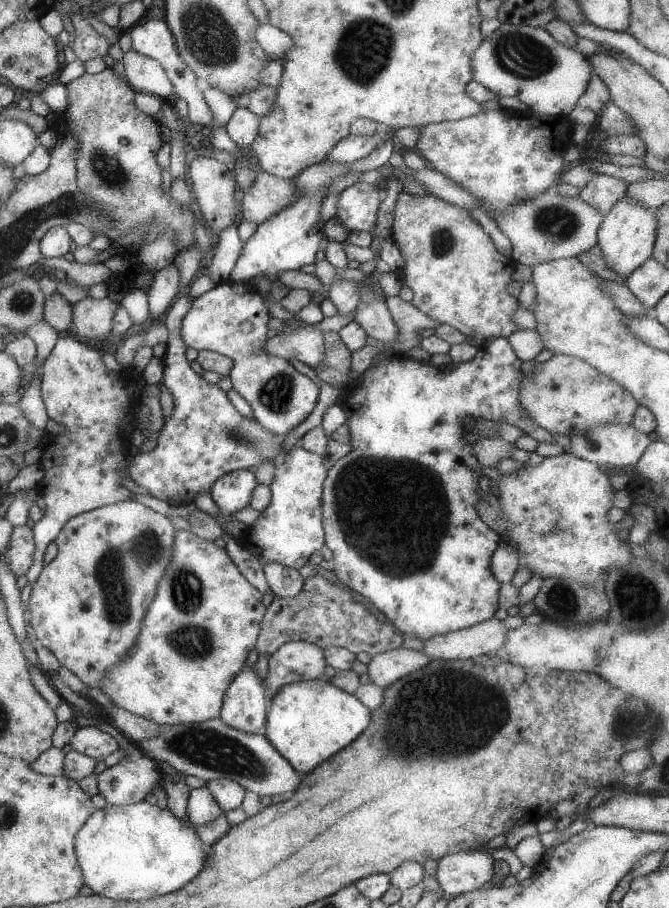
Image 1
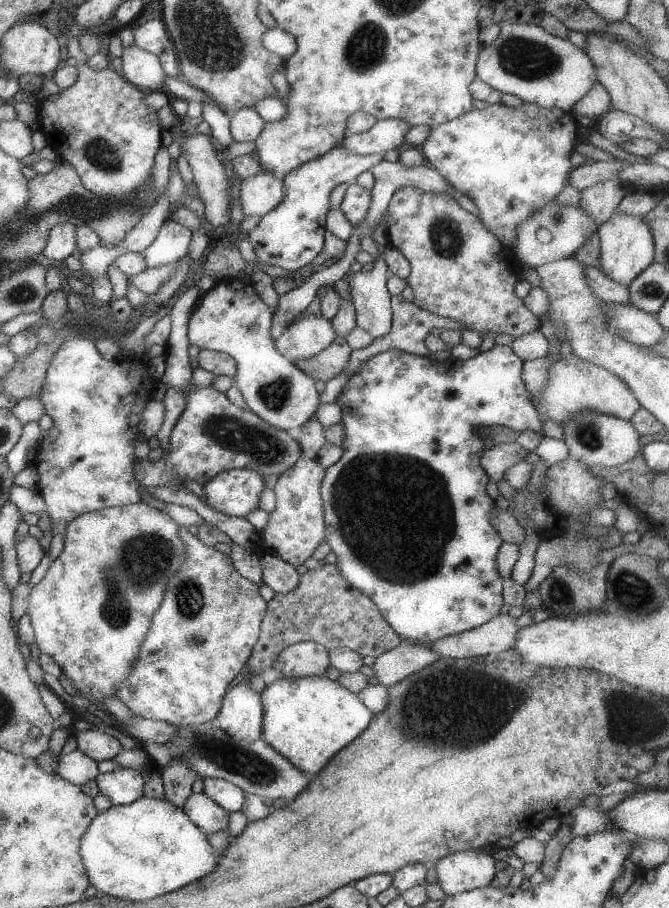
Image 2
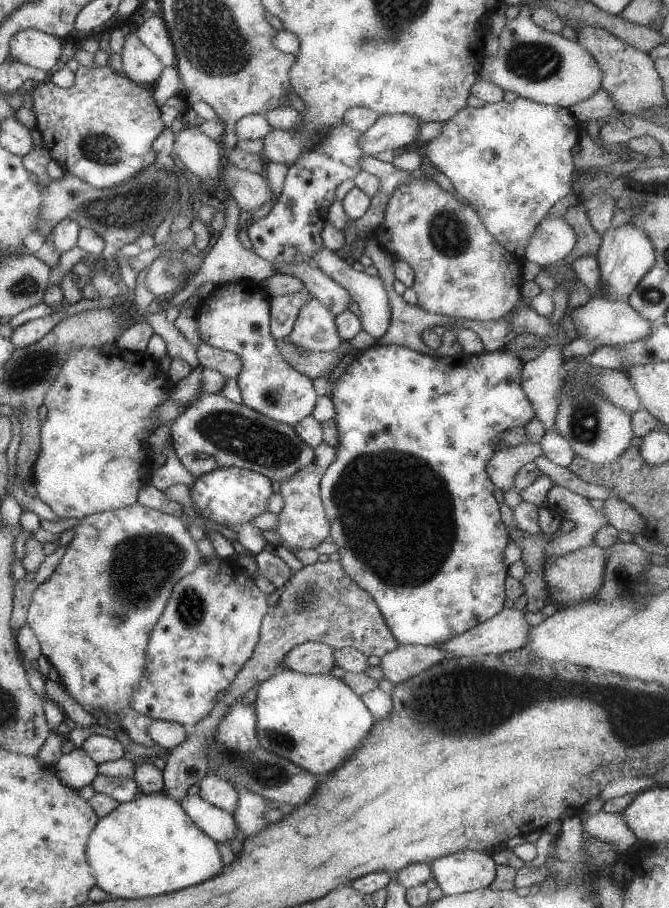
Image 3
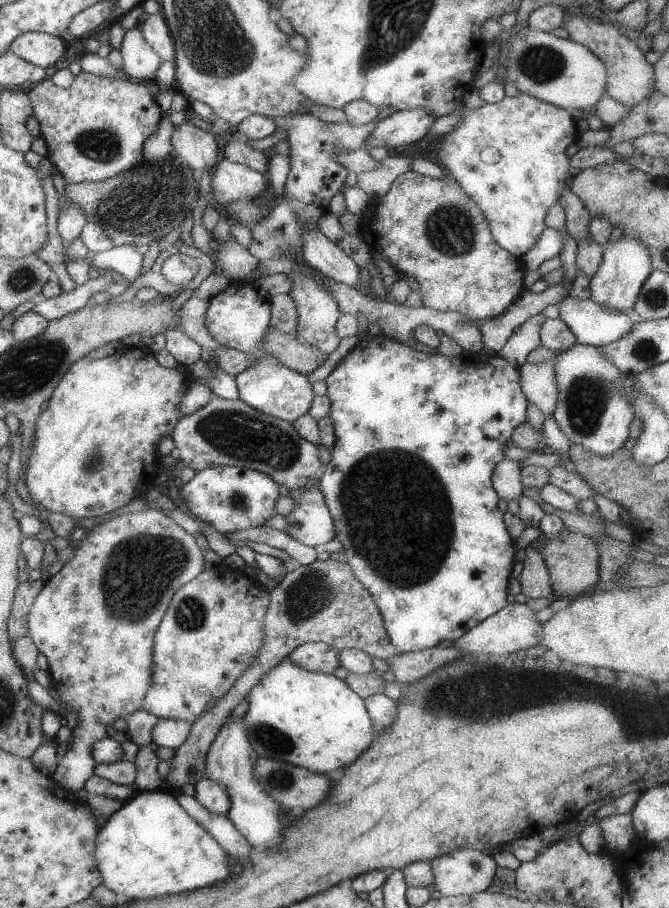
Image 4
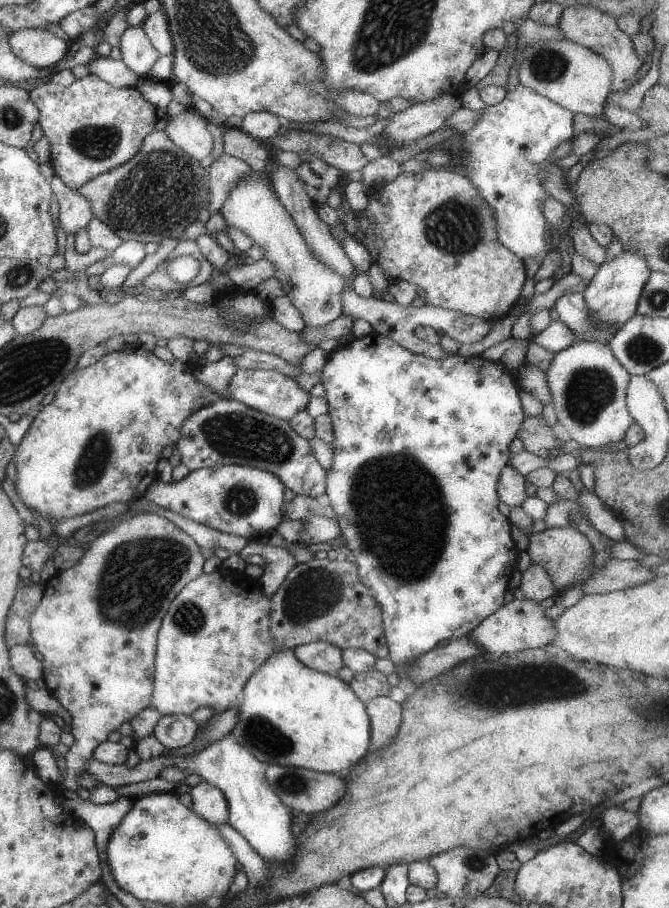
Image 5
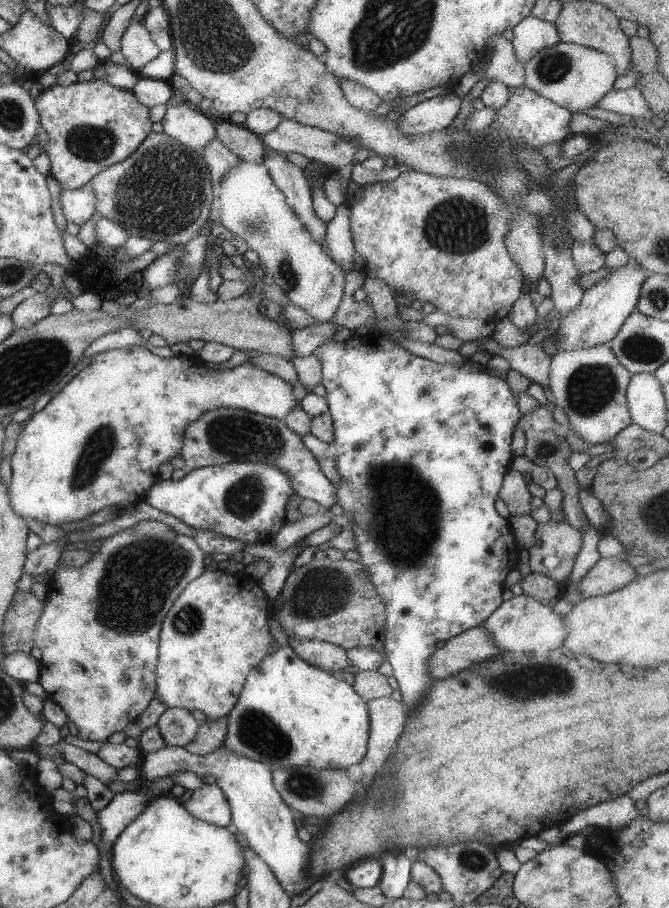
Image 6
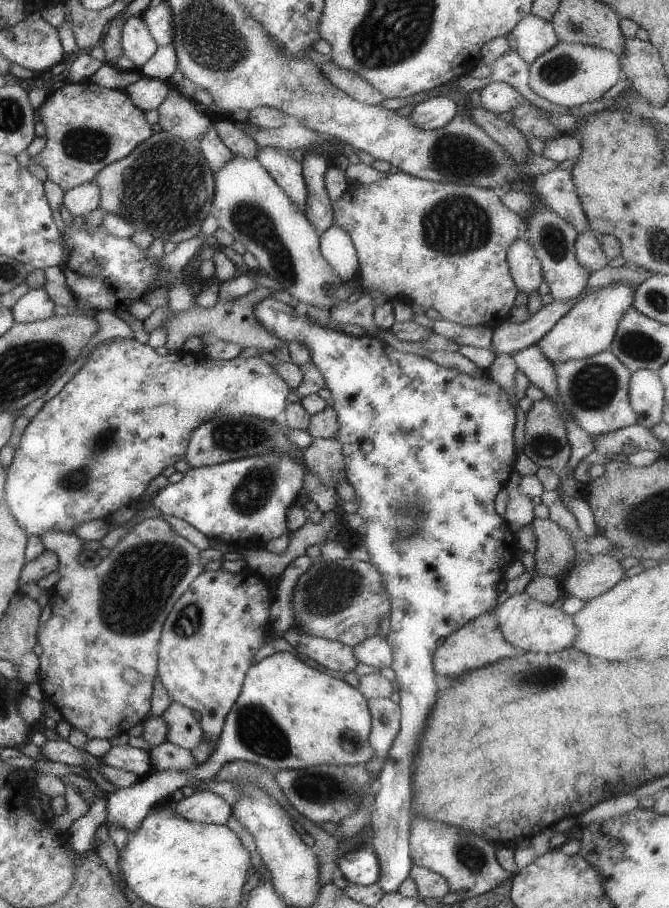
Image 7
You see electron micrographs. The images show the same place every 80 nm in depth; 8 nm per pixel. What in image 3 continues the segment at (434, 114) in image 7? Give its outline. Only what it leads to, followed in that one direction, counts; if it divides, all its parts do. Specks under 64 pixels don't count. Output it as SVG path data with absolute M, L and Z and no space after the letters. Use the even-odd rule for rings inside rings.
M409 114L378 116L373 125L359 134L357 146L363 155L372 157L383 151L412 147L419 126L419 120Z

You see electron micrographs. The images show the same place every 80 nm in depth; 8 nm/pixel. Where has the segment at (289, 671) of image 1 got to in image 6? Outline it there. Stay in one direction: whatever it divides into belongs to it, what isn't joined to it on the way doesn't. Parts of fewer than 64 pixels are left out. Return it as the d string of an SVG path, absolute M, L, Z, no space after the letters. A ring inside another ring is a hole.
M291 637L288 638L288 645L307 664L332 674L339 675L350 664L346 650L327 641Z

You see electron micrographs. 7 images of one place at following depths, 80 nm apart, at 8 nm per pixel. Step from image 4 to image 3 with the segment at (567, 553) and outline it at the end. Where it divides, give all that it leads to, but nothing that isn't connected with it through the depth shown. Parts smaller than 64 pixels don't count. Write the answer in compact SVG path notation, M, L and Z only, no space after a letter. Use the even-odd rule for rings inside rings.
M591 544L563 554L555 558L551 564L543 567L543 580L545 580L545 592L547 592L547 602L552 604L557 610L562 608L573 608L577 604L583 604L591 600L599 592L603 582L603 568L607 562L607 552L605 549Z

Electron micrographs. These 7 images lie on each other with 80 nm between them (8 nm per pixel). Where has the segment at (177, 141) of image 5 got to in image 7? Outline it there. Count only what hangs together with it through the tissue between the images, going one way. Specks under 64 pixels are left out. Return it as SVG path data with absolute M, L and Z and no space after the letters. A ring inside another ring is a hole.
M169 84L166 97L157 106L158 124L163 131L170 132L179 138L195 139L206 131L210 122L207 110L199 112L195 110L192 100L177 92L176 88Z

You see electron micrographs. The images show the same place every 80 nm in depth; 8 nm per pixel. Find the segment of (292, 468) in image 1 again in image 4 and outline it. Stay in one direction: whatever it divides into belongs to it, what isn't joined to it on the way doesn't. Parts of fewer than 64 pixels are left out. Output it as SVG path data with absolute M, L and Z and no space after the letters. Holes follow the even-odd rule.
M317 480L309 487L291 489L289 497L295 501L294 509L289 516L285 517L287 520L287 534L291 538L308 547L314 547L317 544L323 545L334 538L336 532L333 519L325 506L323 495L317 487Z

